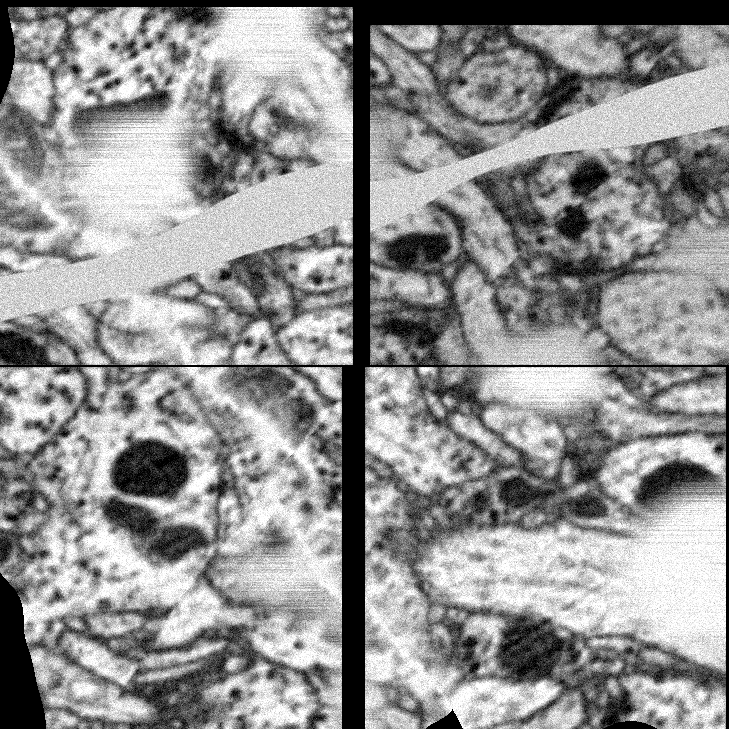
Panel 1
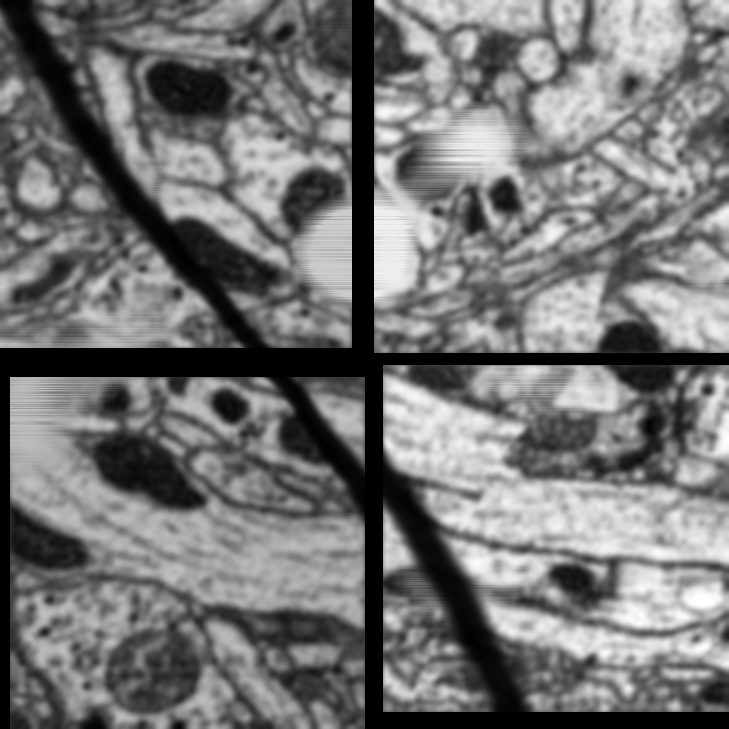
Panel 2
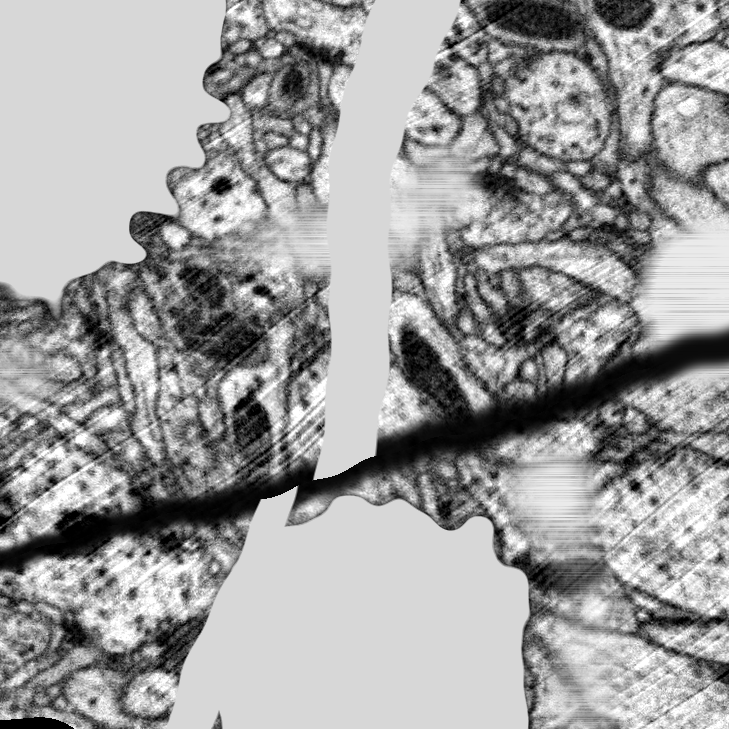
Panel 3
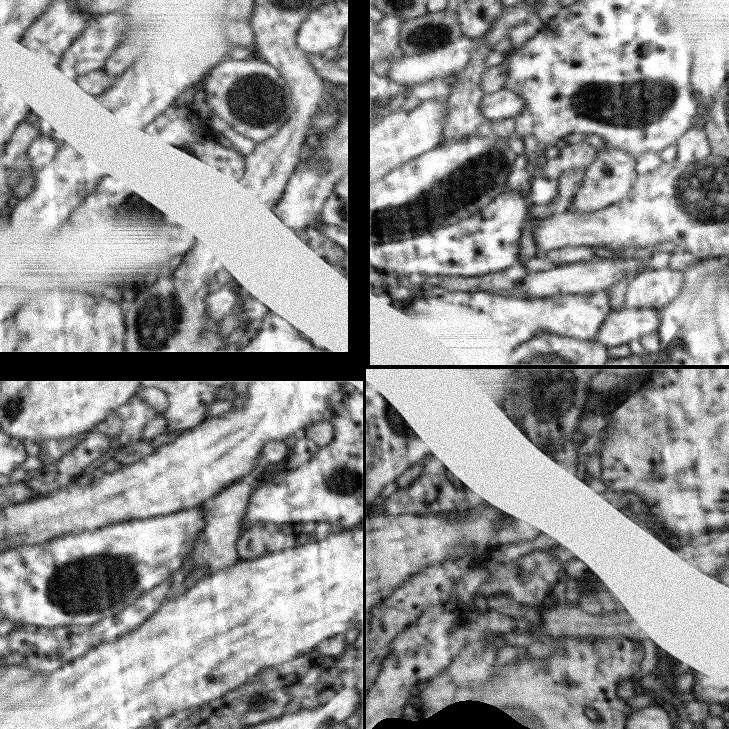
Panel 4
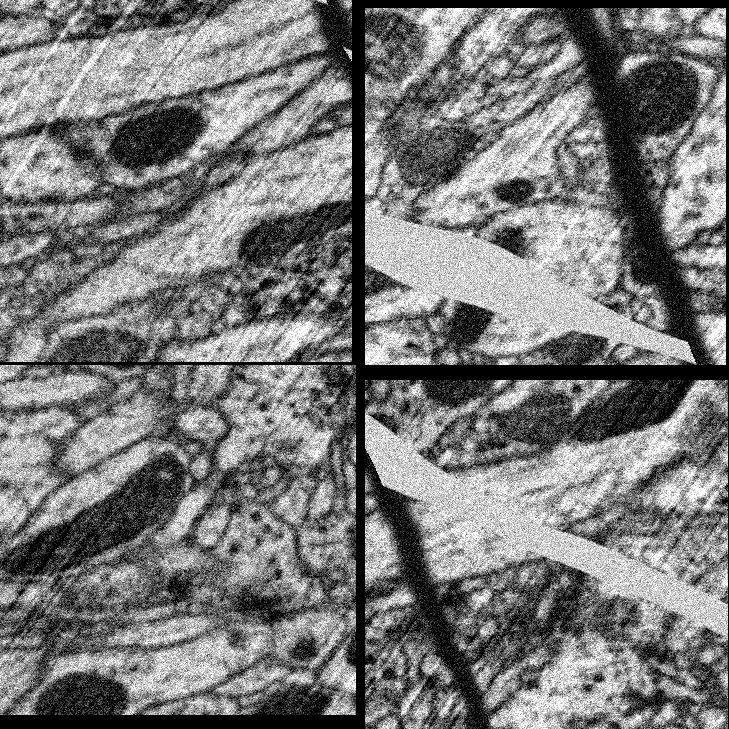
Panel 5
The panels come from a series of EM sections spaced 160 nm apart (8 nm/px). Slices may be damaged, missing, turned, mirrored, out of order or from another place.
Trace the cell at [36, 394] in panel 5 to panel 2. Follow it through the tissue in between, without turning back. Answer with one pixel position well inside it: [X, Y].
[341, 131]

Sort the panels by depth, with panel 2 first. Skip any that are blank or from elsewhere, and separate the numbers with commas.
2, 5, 4, 1, 3

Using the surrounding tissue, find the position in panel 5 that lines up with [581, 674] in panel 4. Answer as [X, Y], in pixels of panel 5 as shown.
[574, 696]

